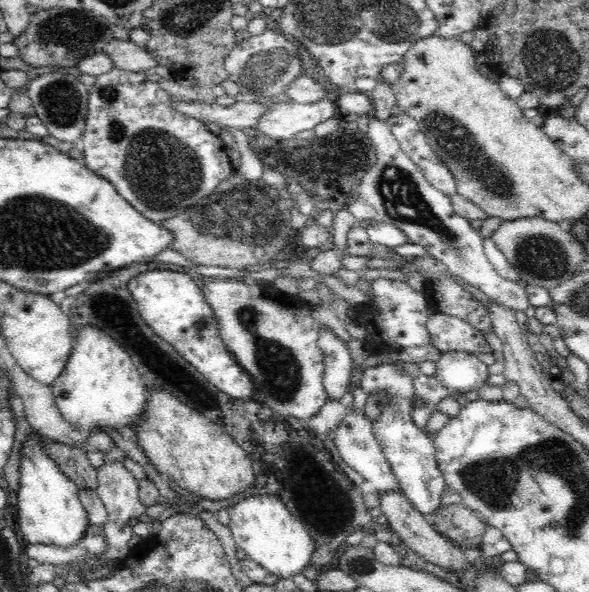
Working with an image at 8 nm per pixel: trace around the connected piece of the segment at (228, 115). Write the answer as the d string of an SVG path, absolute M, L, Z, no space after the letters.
M249 98L243 102L235 102L230 107L219 106L216 102L211 105L199 105L172 100L169 104L180 114L196 118L204 123L213 121L236 129L256 127L261 115L268 112L267 106L258 104Z

